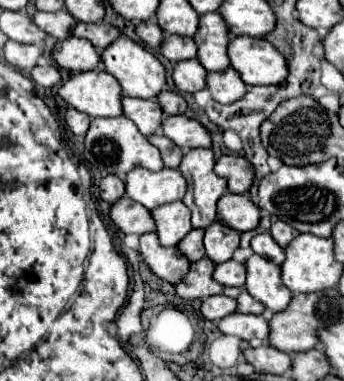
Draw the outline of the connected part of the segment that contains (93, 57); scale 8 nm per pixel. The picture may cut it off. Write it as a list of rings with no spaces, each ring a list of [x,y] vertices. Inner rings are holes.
[[[80,37],[58,41],[54,49],[54,59],[60,67],[70,71],[90,71],[100,65],[100,53],[96,51],[96,47]]]

